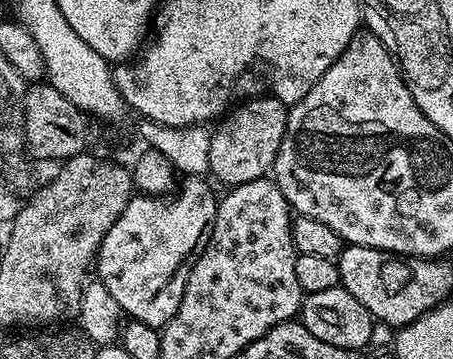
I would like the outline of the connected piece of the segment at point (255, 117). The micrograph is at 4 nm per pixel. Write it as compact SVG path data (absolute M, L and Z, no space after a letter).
M273 96L253 97L230 109L215 126L218 127L214 127L210 133L210 175L229 188L266 177L282 145L289 117L288 109L288 105Z

